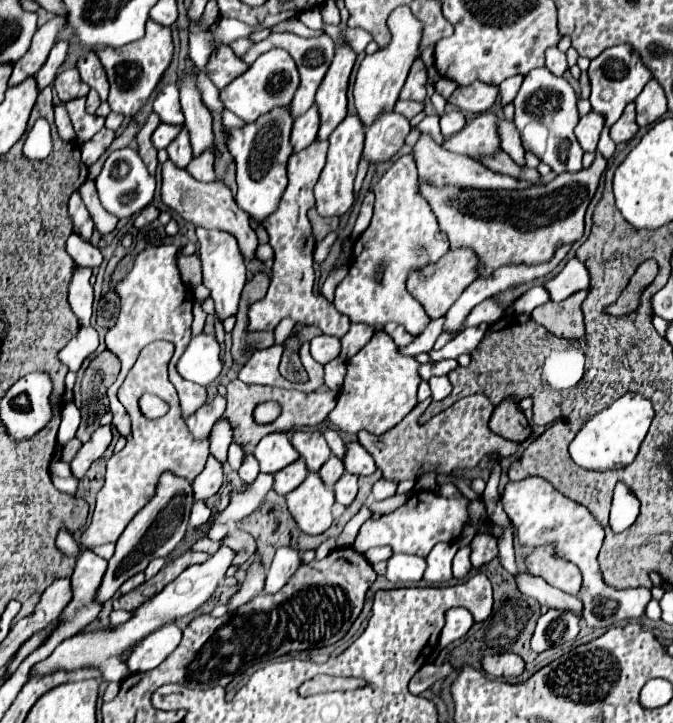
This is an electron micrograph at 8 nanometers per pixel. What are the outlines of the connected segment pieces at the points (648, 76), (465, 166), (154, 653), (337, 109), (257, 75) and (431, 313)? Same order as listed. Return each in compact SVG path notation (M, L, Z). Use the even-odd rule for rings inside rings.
M618 44L618 46L614 46L614 48L608 48L606 52L602 52L602 56L598 56L598 58L594 58L594 60L590 62L588 74L590 74L590 84L592 84L592 94L590 94L592 112L602 114L604 120L606 120L597 145L597 150L608 160L616 150L616 144L609 136L610 126L622 116L624 106L626 106L628 102L634 102L636 96L642 92L642 88L644 88L654 76L652 76L652 72L650 72L650 68L642 62L640 54L638 54L630 44ZM604 88L612 88L612 98L608 98L608 100L602 100L602 98L600 98L600 92L602 92Z
M424 132L420 134L418 142L412 148L412 158L416 162L418 176L422 180L430 180L430 184L440 184L442 182L442 184L458 184L458 186L464 186L464 188L480 188L480 190L500 190L500 188L520 190L520 188L532 186L528 180L516 180L516 178L510 178L510 176L504 176L504 174L496 174L488 168L482 168L482 164L478 164L474 160L468 160L462 154L448 152L446 148L436 144L430 134L424 134Z
M164 624L162 628L154 630L130 654L126 662L130 672L136 674L136 672L154 670L180 644L180 636L182 630L176 624Z
M342 42L336 48L334 60L316 92L316 104L320 110L318 138L328 138L346 118L346 90L354 62L356 52L346 42Z
M272 48L266 54L262 54L254 64L250 64L244 74L234 78L220 92L220 100L224 108L234 112L244 122L254 122L258 116L262 116L262 112L270 112L270 108L278 104L290 104L298 88L298 80L300 78L298 78L298 70L292 56L282 48Z
M462 246L456 250L448 250L442 256L442 260L410 272L406 280L406 290L424 306L424 312L428 314L428 318L436 320L436 318L442 318L448 312L448 308L458 300L458 296L478 278L478 266L480 266L480 260L470 248Z

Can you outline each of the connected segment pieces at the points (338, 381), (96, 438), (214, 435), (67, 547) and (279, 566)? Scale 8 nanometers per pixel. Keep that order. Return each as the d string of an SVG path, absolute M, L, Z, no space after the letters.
M336 358L336 360L332 360L330 364L324 366L324 384L326 384L330 390L338 392L338 390L342 388L344 374L346 374L346 364L344 364L340 358Z
M110 426L98 428L98 430L92 434L92 438L90 438L86 444L82 444L82 448L78 450L76 458L70 462L72 476L80 480L80 478L86 474L86 470L90 468L90 464L92 464L94 460L98 460L98 458L106 452L106 448L110 446L110 442L112 442Z
M218 420L218 424L214 424L214 432L210 432L210 452L222 466L226 466L228 462L226 456L230 442L232 442L230 424L226 424L226 420Z
M60 532L58 534L58 548L64 552L64 554L70 554L70 556L78 556L78 546L72 538L70 532Z
M278 548L272 560L272 566L268 568L268 574L266 574L264 592L276 594L298 570L298 566L300 566L300 552L294 552L294 548Z

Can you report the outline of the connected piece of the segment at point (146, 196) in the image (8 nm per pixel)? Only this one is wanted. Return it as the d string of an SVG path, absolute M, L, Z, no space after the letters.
M120 148L108 156L100 176L96 178L96 188L98 188L98 196L100 196L102 206L110 214L114 214L118 218L130 218L152 202L156 180L154 180L154 176L148 174L146 164L142 162L142 158L138 156L136 150Z

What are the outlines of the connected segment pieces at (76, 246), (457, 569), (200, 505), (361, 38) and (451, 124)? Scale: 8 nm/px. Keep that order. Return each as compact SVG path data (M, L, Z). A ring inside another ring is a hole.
M72 234L68 238L66 250L72 256L72 260L78 262L78 266L98 266L102 262L100 250L94 248L90 242L82 240L78 234Z
M462 546L456 556L454 556L454 562L452 562L452 574L454 578L464 578L468 576L472 570L472 564L470 564L470 546Z
M196 502L194 508L192 508L192 514L190 514L190 526L202 526L208 518L210 518L210 508L204 504L204 502Z
M344 30L344 38L346 38L346 42L358 52L358 56L362 56L364 54L364 50L366 50L366 46L370 44L370 40L372 40L372 36L366 32L366 30Z
M448 110L442 118L440 118L440 132L444 138L460 132L464 128L466 120L464 120L464 114L462 112L454 112L454 110Z

